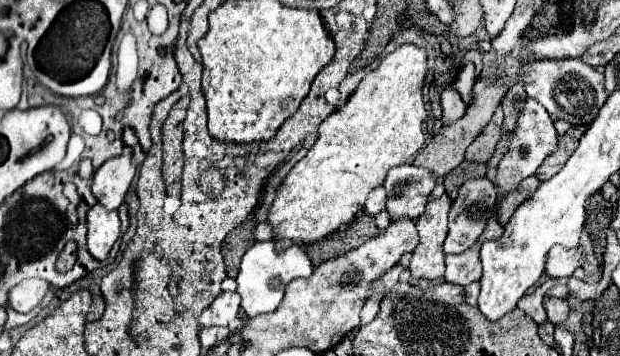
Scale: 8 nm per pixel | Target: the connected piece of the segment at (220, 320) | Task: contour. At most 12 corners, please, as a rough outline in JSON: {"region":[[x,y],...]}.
{"region":[[221,292],[199,316],[201,328],[227,326],[239,314],[239,294]]}

